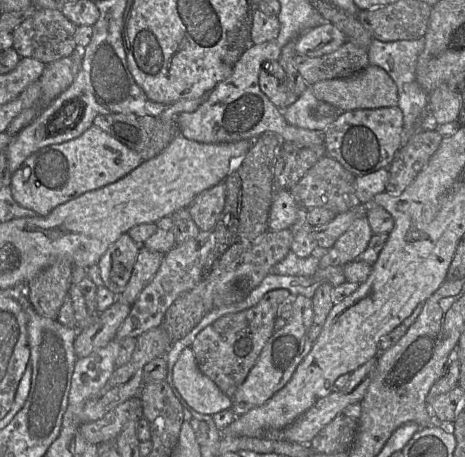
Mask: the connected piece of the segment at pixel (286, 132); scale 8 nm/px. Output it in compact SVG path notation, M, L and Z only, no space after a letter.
M267 41L261 44L251 43L241 54L233 66L233 72L225 80L219 82L205 97L200 106L193 112L183 112L177 116L176 125L178 134L200 143L231 143L240 140L255 140L264 133L277 135L281 141L290 142L298 147L322 146L325 134L320 130L309 130L290 125L284 118L282 111L276 107L259 87L259 72L262 64L268 60L278 60L281 48L276 41Z

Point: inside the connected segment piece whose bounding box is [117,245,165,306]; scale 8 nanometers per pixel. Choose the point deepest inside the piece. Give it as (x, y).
(148, 262)

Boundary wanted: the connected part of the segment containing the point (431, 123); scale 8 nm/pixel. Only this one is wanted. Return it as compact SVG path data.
M424 36L416 40L398 40L392 42L383 42L373 38L368 48L370 65L383 68L397 86L397 106L403 113L402 146L417 132L438 128L435 120L429 114L428 94L416 80L416 63L420 53L424 49L424 45Z

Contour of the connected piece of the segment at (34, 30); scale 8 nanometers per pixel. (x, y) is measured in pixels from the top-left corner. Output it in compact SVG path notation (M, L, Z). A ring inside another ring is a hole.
M39 8L14 29L12 48L20 57L34 58L48 64L80 50L75 41L76 29L77 26L60 10Z

